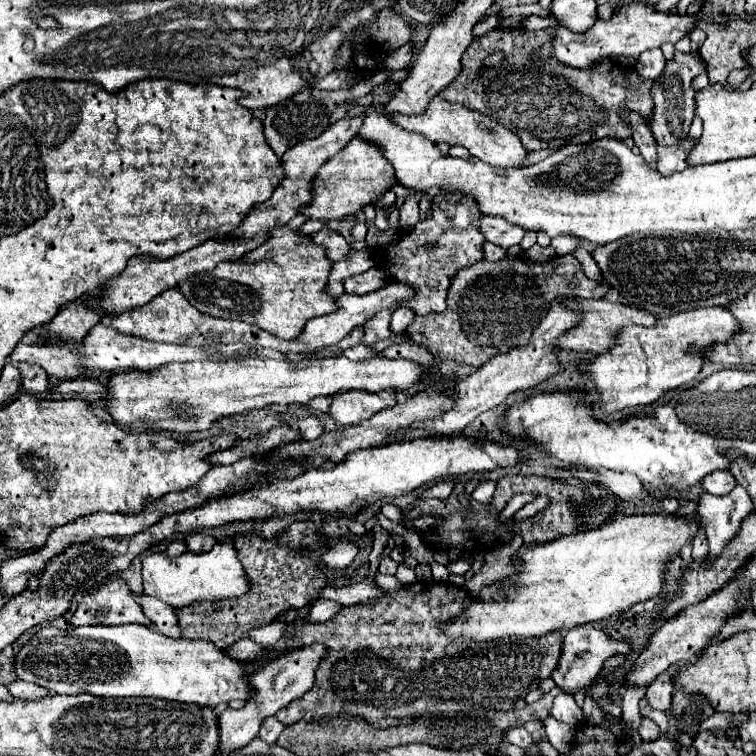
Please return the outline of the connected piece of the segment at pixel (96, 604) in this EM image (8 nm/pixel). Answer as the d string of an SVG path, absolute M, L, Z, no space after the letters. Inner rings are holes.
M114 578L104 586L100 586L96 592L84 594L70 622L72 626L84 626L84 624L118 626L132 622L144 626L152 624L144 616L140 604L136 602L136 596L130 592L128 584L122 578Z

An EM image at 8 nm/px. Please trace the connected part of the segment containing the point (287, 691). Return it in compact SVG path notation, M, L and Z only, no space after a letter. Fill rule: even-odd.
M312 644L294 652L286 652L274 660L270 660L260 672L256 672L252 678L248 676L248 684L252 684L252 700L246 700L246 704L240 710L226 708L220 716L220 754L232 752L236 748L244 748L250 744L252 738L256 738L262 720L270 714L276 714L278 710L286 708L292 700L302 698L314 684L314 674L320 664L320 658L324 656L322 644Z

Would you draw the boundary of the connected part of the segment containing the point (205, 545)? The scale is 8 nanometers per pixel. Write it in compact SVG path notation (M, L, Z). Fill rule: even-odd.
M194 532L194 534L188 534L184 538L184 542L186 542L188 550L192 550L192 552L208 552L216 544L216 538L202 534L202 532Z

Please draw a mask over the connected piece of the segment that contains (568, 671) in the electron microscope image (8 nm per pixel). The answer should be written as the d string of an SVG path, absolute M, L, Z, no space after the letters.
M588 624L588 626L578 626L566 632L564 636L564 646L562 646L562 656L560 656L560 664L558 670L554 670L552 680L556 682L558 688L562 688L568 694L578 692L580 688L586 688L592 684L592 680L596 678L596 674L600 674L604 660L608 660L614 654L630 655L633 651L628 648L628 644L614 640L610 634L606 634L604 630Z

